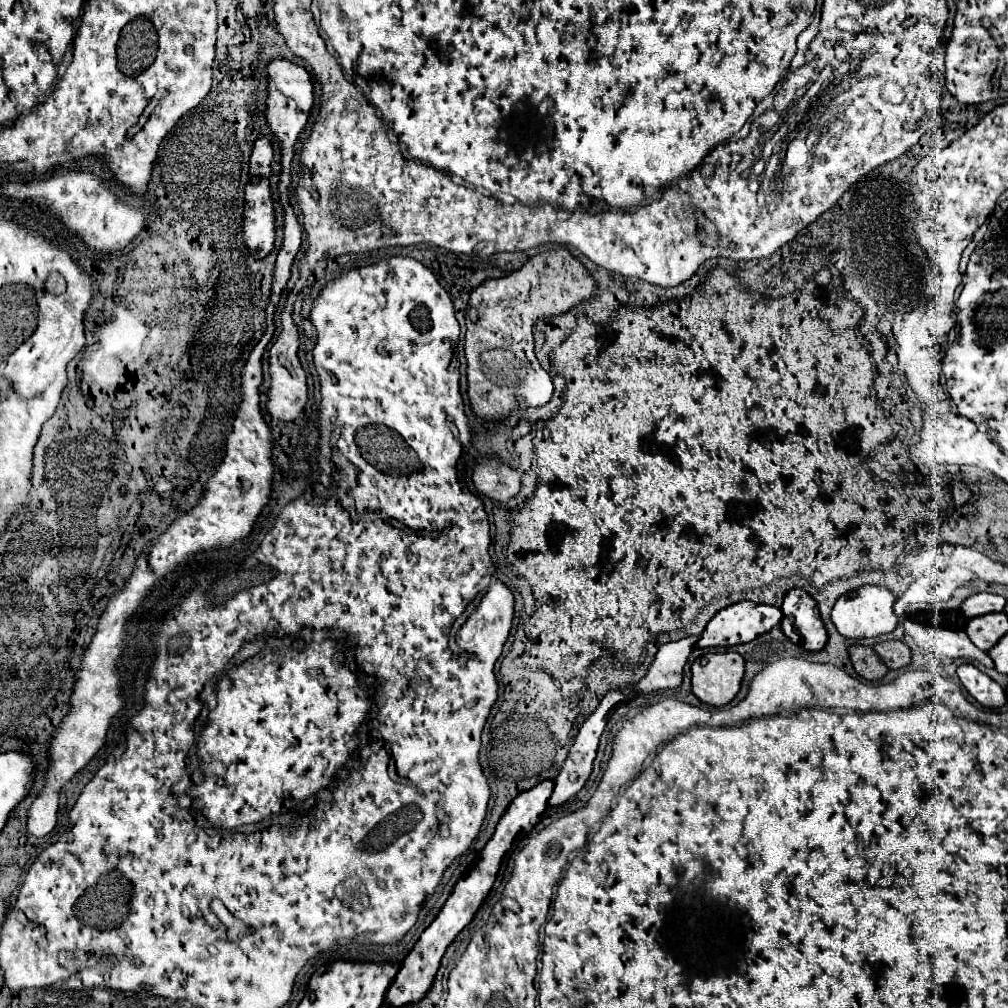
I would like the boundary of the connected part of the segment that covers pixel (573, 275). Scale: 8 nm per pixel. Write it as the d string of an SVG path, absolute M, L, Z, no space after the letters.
M551 249L531 257L519 271L481 283L467 305L465 355L469 401L473 413L489 425L499 425L513 411L543 407L553 395L551 375L541 369L533 353L531 327L545 317L555 317L595 293L589 271L567 251Z

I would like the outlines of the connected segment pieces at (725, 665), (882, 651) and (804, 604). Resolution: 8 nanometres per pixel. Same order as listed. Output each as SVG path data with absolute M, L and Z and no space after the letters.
M707 653L697 659L693 671L693 693L707 705L723 707L735 699L741 689L745 661L739 653Z
M883 641L875 645L877 655L889 669L901 669L911 663L911 651L903 641Z
M791 589L783 601L781 631L807 651L821 651L827 643L827 631L821 623L815 599L803 589Z

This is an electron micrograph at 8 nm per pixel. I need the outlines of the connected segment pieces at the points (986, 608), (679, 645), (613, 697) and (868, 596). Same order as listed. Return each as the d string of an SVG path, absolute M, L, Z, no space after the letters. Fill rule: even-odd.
M975 593L969 599L965 599L965 603L961 605L965 617L973 619L973 617L981 617L993 611L1003 611L1005 607L1005 599L1001 595L993 595L993 593Z
M685 637L675 643L661 645L647 675L635 685L637 693L645 695L661 689L677 689L683 681L683 667L697 639L699 637Z
M611 691L611 693L607 693L607 695L601 699L601 703L599 703L599 707L595 709L595 713L589 715L589 719L583 723L583 727L581 727L581 731L579 731L579 735L577 735L577 739L575 739L575 743L573 743L573 747L571 747L571 751L569 751L569 757L565 759L565 763L563 763L563 767L561 767L557 779L555 779L553 795L549 797L549 803L547 803L549 807L563 805L565 801L569 801L571 797L575 797L575 795L583 789L583 785L587 783L587 779L589 779L589 775L591 775L593 759L595 759L595 755L597 755L597 747L599 747L601 733L603 733L603 729L605 729L605 725L607 725L607 717L609 717L611 709L617 707L621 701L623 701L623 691Z
M865 585L859 587L857 591L851 591L849 595L841 597L831 611L831 621L837 627L837 631L849 639L861 639L861 637L877 637L883 633L891 633L897 623L899 617L893 611L893 603L895 597L889 589L885 587L875 587L875 585Z

